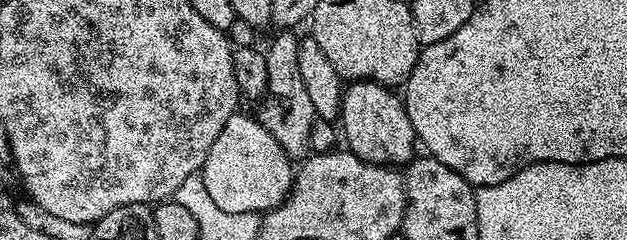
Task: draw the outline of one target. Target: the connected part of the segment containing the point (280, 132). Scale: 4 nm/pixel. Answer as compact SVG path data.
M278 32L271 40L270 47L265 47L264 53L268 60L268 88L265 98L261 99L259 105L262 107L256 111L258 123L268 128L272 136L276 136L276 144L280 144L280 148L284 148L284 152L292 160L301 159L310 150L310 133L316 117L312 99L308 97L308 91L304 89L304 79L300 76L300 64L296 60L298 40L297 33Z

